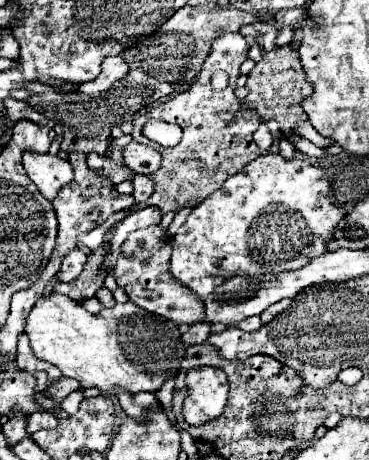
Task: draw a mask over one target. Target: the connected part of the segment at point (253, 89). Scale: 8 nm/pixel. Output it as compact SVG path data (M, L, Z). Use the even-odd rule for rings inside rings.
M292 44L280 46L272 52L262 52L262 60L256 62L254 70L246 80L248 96L242 100L246 108L256 112L262 120L276 120L286 138L292 136L294 124L302 118L302 100L312 94L310 82L304 78L304 70L300 66L298 50L292 50Z

